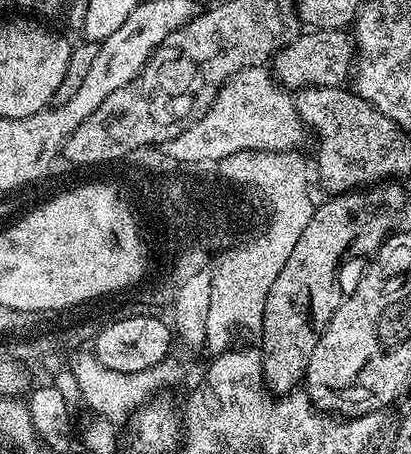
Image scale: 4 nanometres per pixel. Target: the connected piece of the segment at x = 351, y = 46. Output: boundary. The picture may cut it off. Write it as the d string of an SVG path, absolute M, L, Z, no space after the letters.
M305 30L273 57L271 71L280 83L290 90L314 86L339 88L350 79L355 68L356 54L357 46L348 31Z

